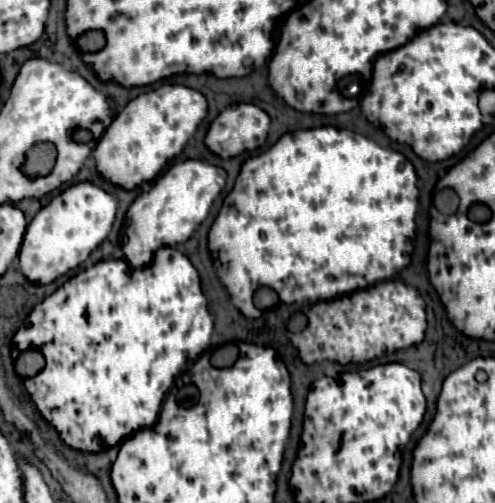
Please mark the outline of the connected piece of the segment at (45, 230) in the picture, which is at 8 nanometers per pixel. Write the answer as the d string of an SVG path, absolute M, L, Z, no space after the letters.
M78 183L56 195L30 221L18 253L20 271L30 283L46 285L78 267L106 239L116 215L116 199L92 183Z

